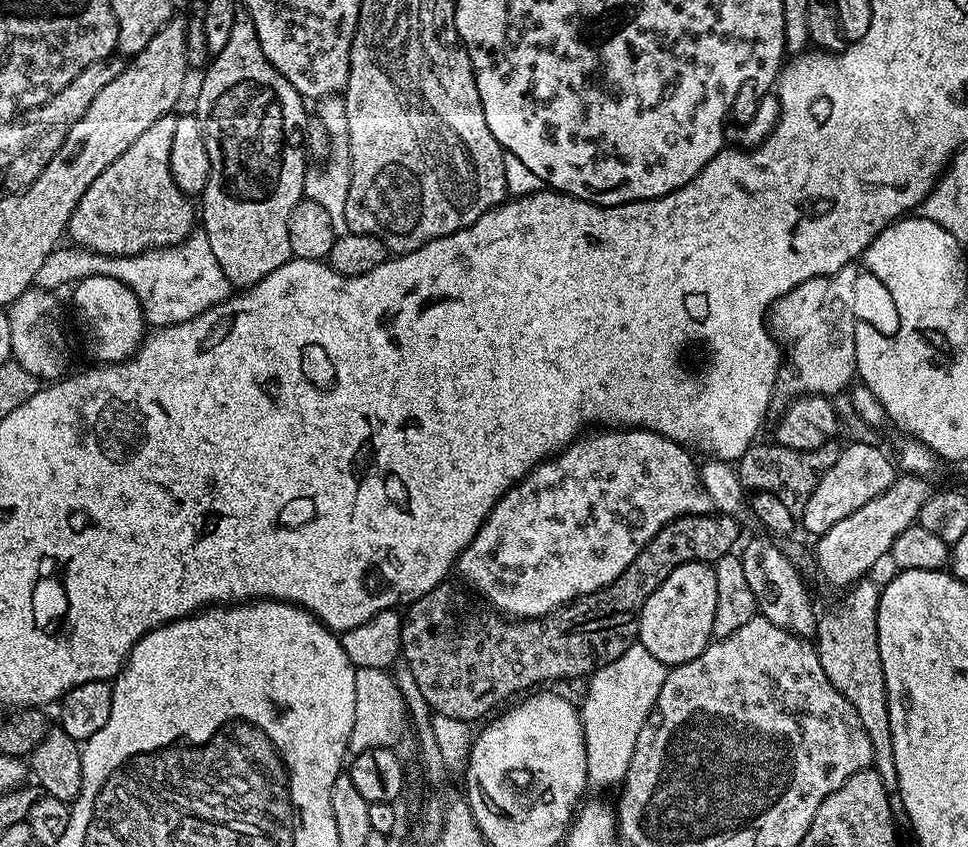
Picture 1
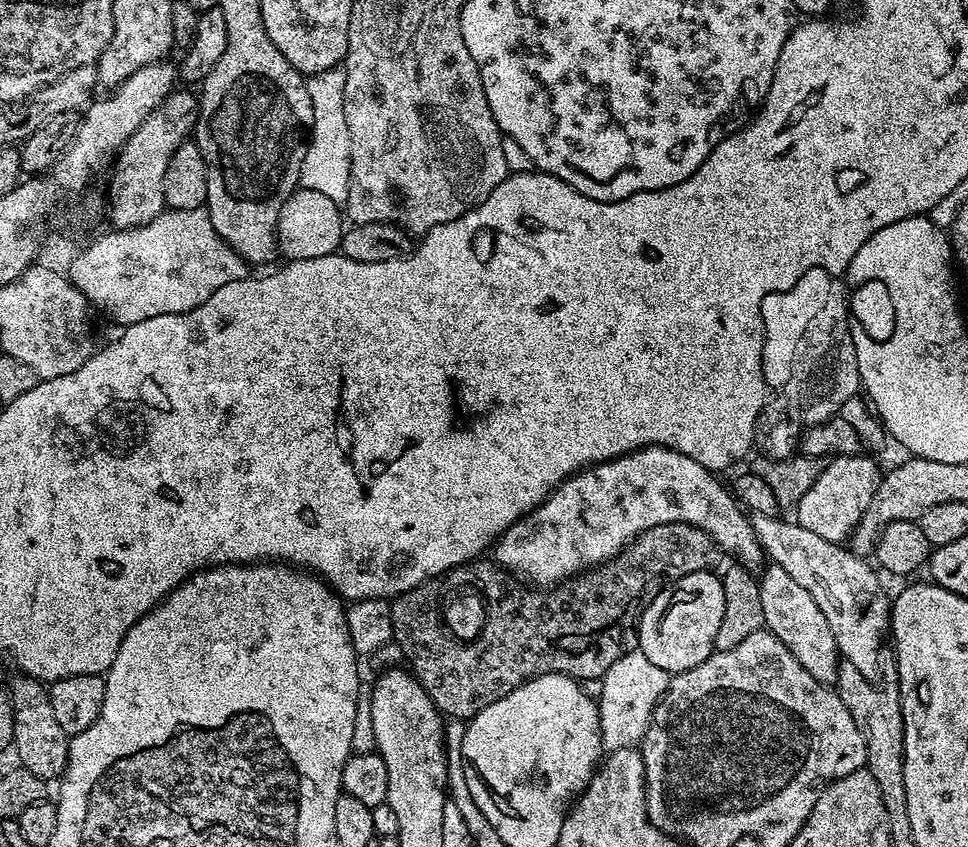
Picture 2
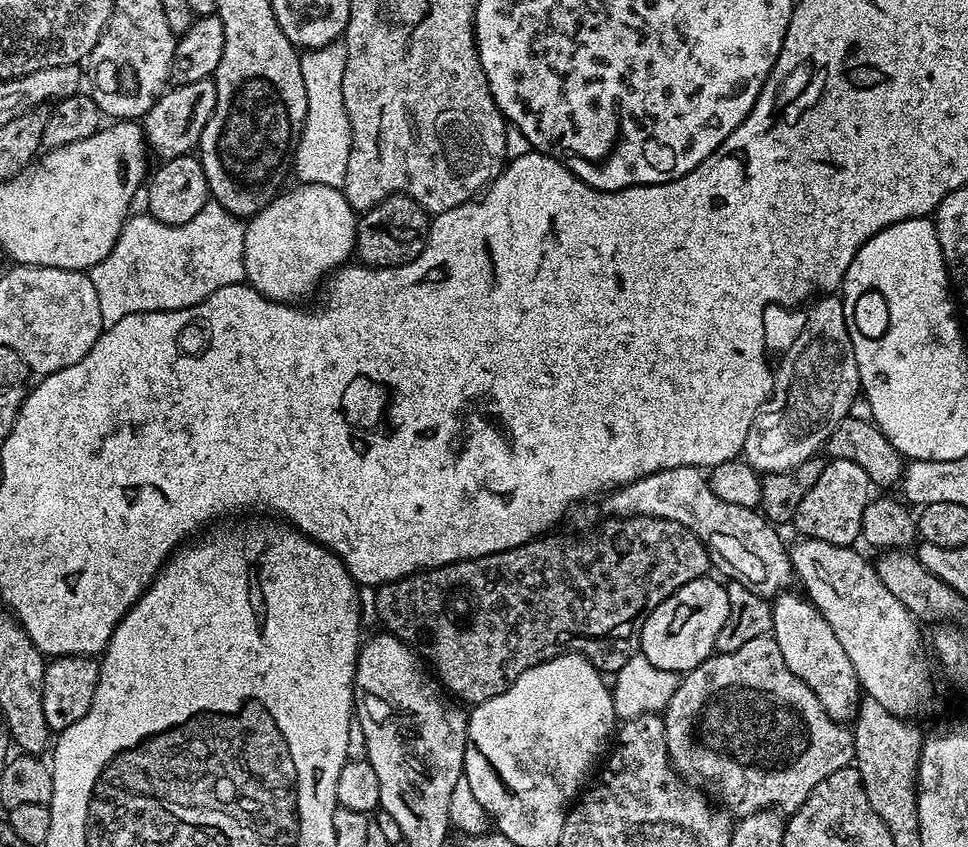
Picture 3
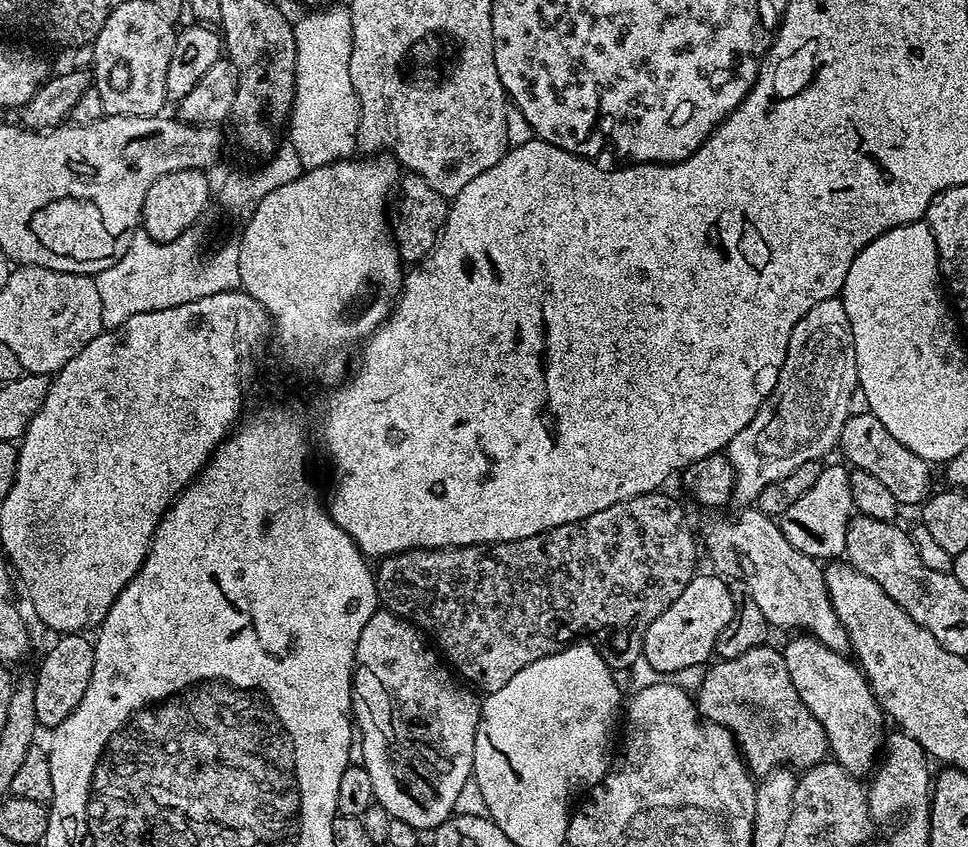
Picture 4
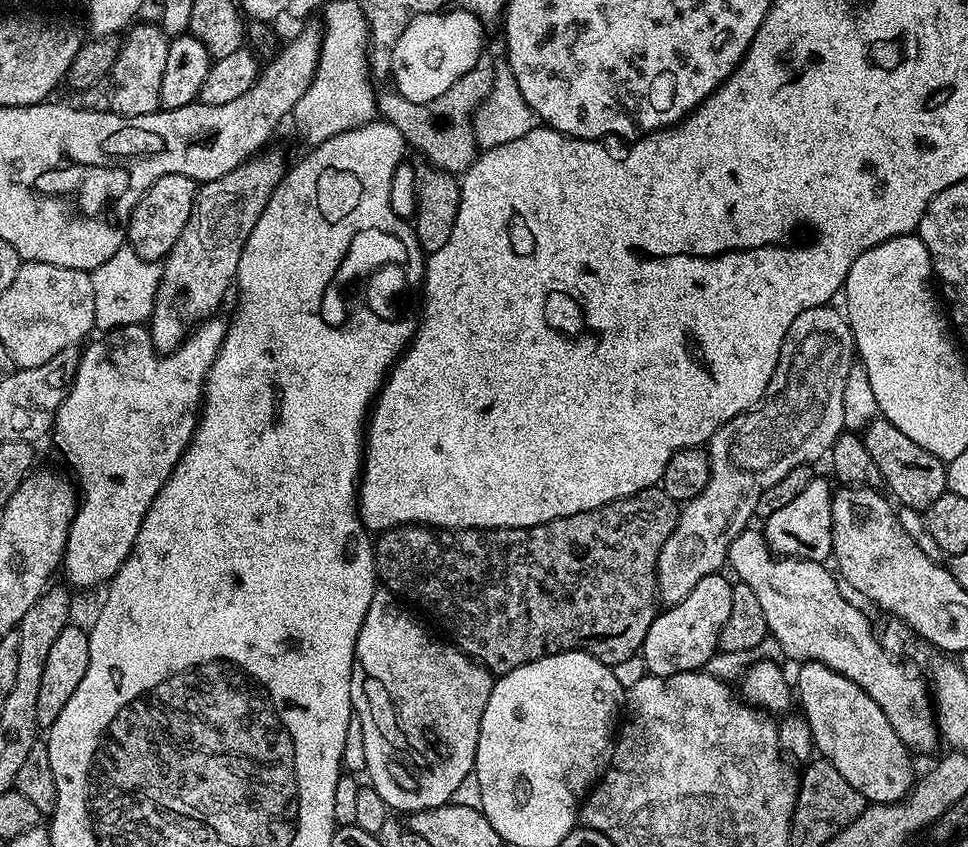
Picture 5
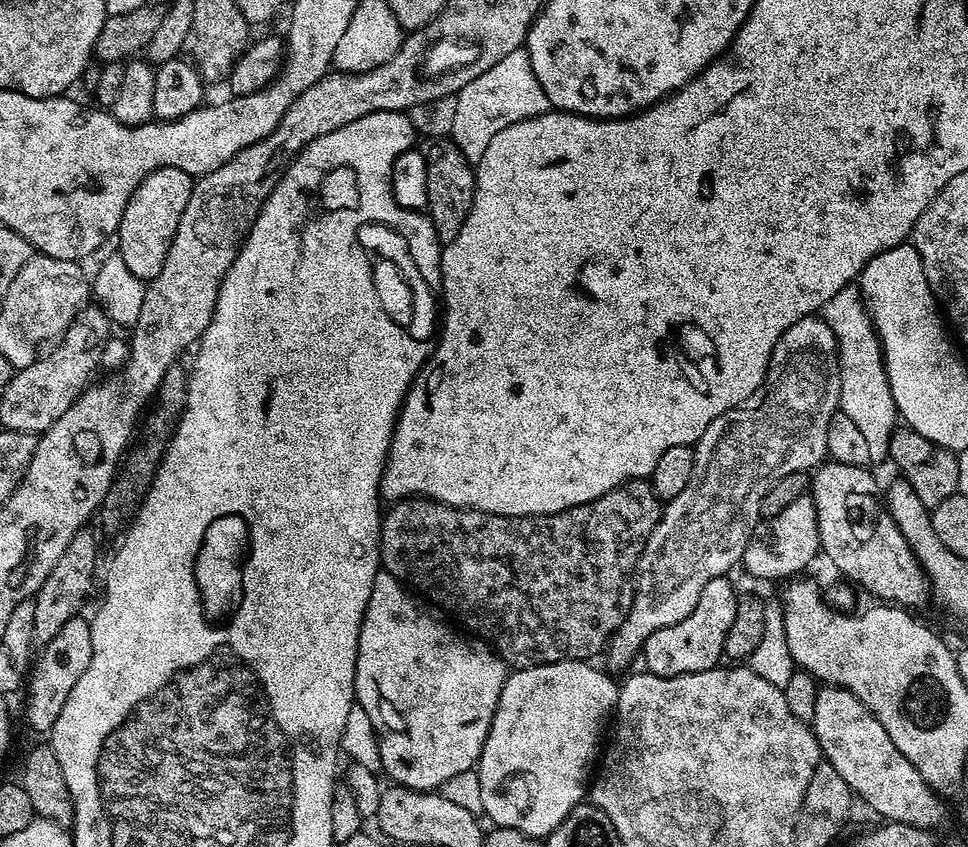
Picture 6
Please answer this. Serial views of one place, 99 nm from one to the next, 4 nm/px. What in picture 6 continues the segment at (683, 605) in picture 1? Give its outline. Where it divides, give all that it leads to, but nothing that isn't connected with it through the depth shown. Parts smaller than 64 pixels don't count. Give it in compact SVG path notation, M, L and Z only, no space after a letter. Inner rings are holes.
M728 576L710 578L706 582L706 590L698 598L698 606L682 618L682 622L674 622L674 626L662 626L662 630L654 630L650 638L646 638L642 653L643 667L655 676L681 676L705 672L717 667L724 656L726 633L734 623L734 610L738 589L731 584Z

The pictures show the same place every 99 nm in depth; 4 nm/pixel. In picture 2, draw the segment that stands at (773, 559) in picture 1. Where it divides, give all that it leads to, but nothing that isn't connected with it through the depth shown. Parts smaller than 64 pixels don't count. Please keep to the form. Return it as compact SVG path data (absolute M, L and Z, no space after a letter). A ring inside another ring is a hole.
M769 563L767 568L768 573L759 577L764 628L776 635L782 646L786 646L786 650L790 650L790 654L794 654L794 658L798 658L802 667L810 670L818 682L835 685L842 657L834 642L830 622L826 622L826 614L818 610L818 602L814 602L809 592L799 582L794 582L794 578L790 578L782 566Z

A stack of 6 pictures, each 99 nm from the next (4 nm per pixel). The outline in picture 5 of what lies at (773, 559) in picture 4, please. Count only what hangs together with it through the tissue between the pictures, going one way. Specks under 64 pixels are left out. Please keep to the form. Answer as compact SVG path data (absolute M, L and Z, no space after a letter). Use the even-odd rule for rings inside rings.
M746 530L734 538L726 564L736 571L735 579L739 583L754 590L777 649L795 662L816 660L850 678L878 702L882 714L886 714L890 726L894 726L898 738L902 738L908 749L913 753L934 751L942 737L925 677L923 680L910 669L903 668L896 661L897 657L884 648L863 610L855 608L840 593L841 585L827 563L777 556L764 541L763 531L752 531Z

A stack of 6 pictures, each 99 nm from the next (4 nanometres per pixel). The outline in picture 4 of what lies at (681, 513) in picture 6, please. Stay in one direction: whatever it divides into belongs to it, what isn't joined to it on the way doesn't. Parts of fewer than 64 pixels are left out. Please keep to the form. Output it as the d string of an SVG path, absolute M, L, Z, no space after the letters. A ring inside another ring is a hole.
M843 299L818 302L818 306L814 306L814 310L806 313L794 326L774 390L764 399L764 404L754 414L746 430L734 434L734 438L728 444L726 455L732 467L734 481L730 493L731 499L744 504L740 506L751 505L748 504L751 500L752 503L759 501L761 490L770 486L770 482L786 478L786 474L802 466L802 462L820 460L831 448L835 449L840 443L842 426L850 415L850 398L857 390L854 338Z

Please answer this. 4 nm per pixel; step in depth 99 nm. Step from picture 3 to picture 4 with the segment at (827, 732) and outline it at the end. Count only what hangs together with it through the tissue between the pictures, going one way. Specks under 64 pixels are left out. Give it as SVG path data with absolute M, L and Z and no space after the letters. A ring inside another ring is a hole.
M768 647L746 650L746 654L738 654L738 658L717 659L716 665L705 671L704 681L694 693L697 712L707 723L717 724L732 732L749 773L756 778L763 778L776 768L785 766L793 770L813 768L815 764L823 764L830 756L826 730L822 730L822 722L806 710L806 702L798 698L798 690L794 690L794 682L790 682L790 670L786 670L783 651L779 647Z

